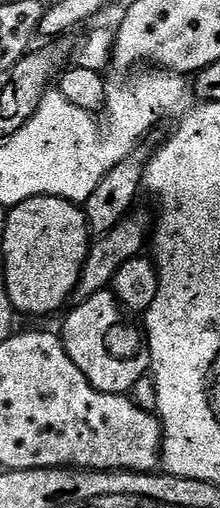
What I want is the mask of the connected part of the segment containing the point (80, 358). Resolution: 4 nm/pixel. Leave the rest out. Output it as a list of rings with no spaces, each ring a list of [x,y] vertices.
[[[111,291],[99,292],[94,294],[94,298],[86,298],[86,302],[75,305],[71,309],[73,312],[64,320],[64,332],[62,339],[66,354],[86,374],[86,378],[100,392],[123,396],[131,393],[132,387],[139,382],[143,376],[149,375],[150,361],[147,351],[142,350],[145,347],[146,340],[142,335],[141,329],[131,324],[129,313],[125,311],[119,300],[112,295]]]

